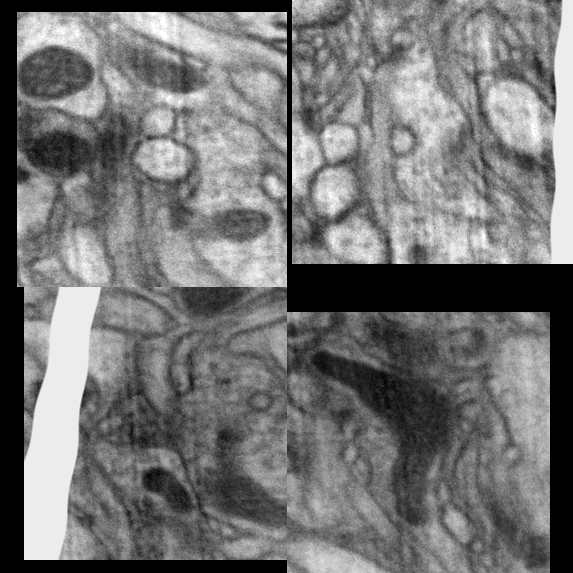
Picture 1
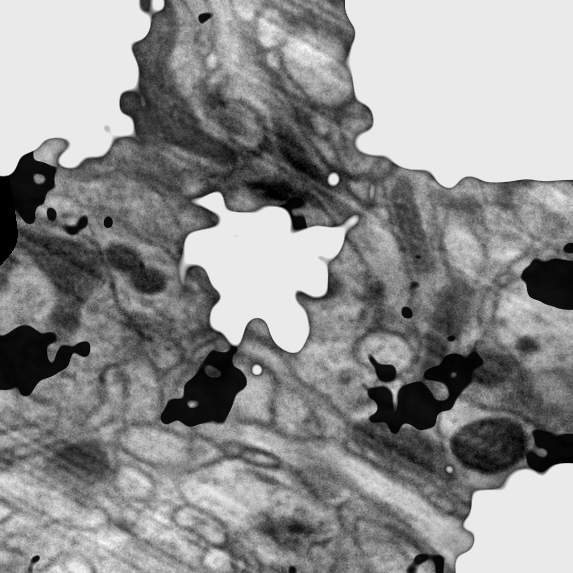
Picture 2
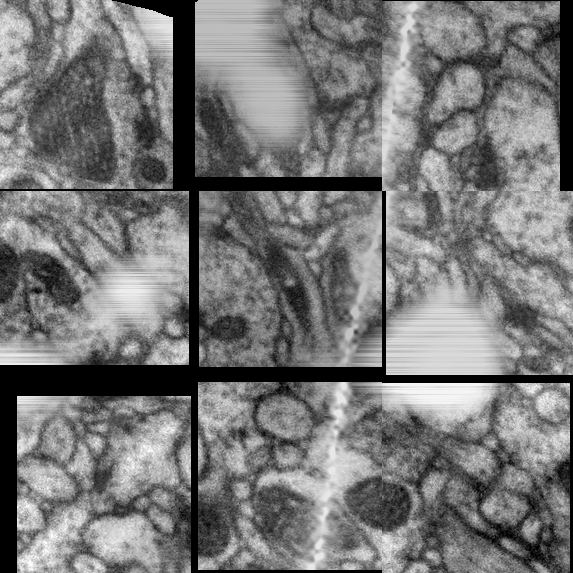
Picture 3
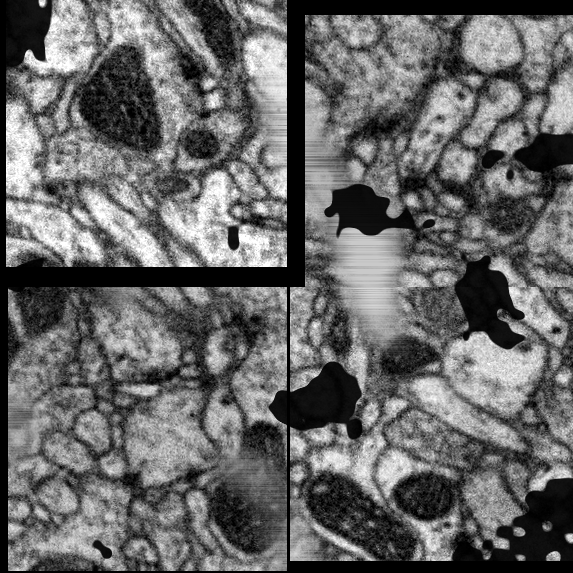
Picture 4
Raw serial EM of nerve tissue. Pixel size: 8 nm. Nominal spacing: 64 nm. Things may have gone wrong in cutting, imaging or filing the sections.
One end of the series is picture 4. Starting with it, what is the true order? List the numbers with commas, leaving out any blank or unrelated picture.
4, 3, 2, 1

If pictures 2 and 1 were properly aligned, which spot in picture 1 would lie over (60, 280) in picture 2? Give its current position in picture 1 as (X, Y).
(237, 474)

